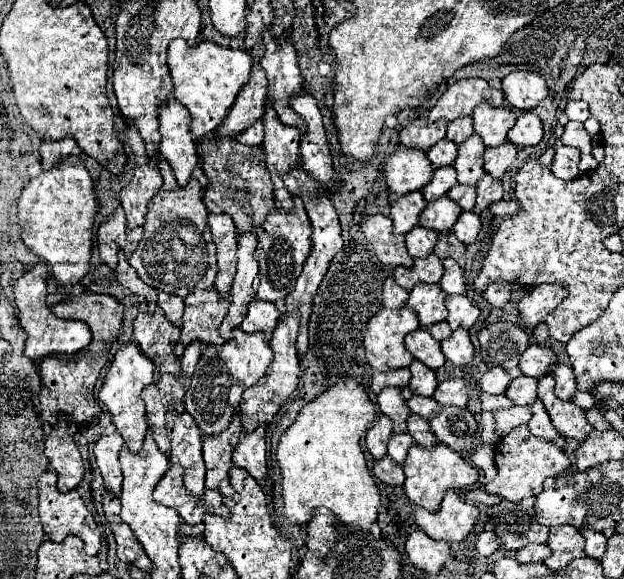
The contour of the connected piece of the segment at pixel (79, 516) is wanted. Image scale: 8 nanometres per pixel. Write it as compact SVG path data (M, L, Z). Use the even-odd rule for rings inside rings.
M45 472L39 478L39 498L41 498L41 514L43 514L43 530L45 534L53 540L53 542L63 542L65 536L79 536L85 542L87 554L95 556L101 548L101 532L99 526L95 524L91 512L87 510L83 498L77 494L77 490L71 490L67 494L57 490L57 480L55 480L55 472ZM49 478L49 480L45 480Z

